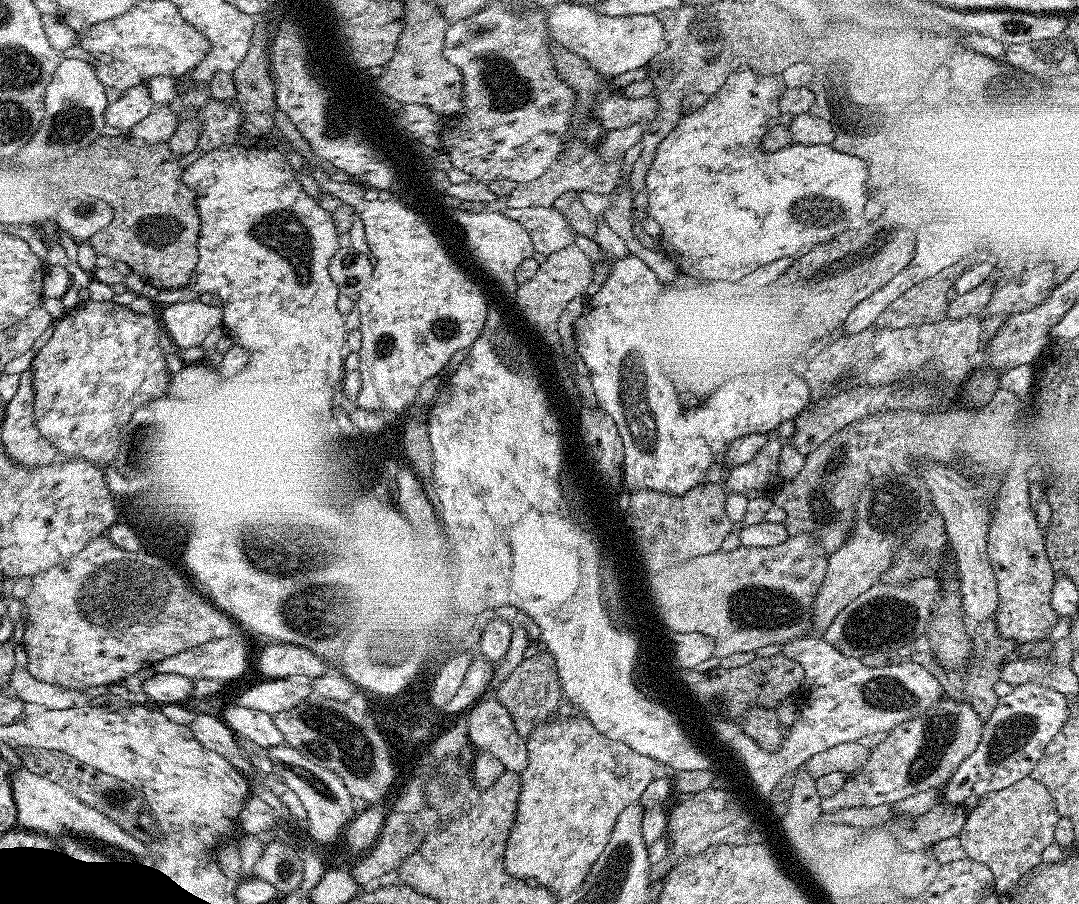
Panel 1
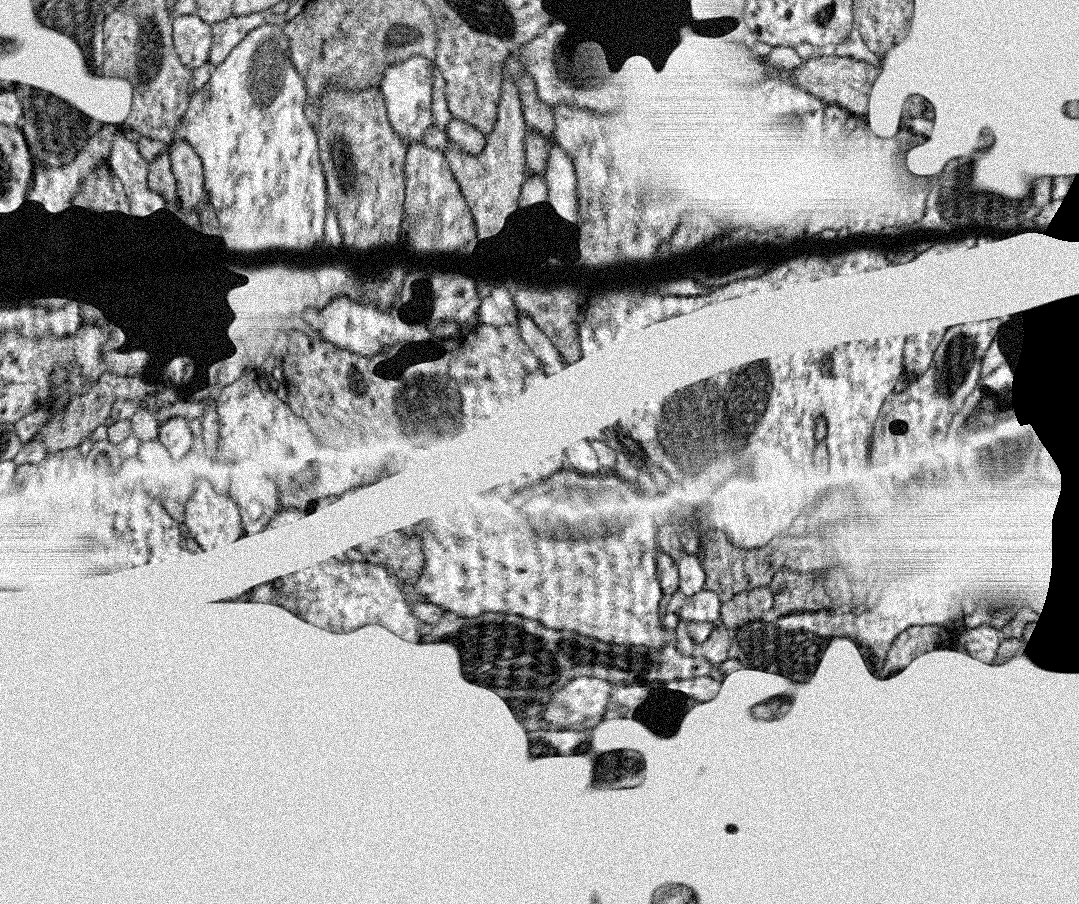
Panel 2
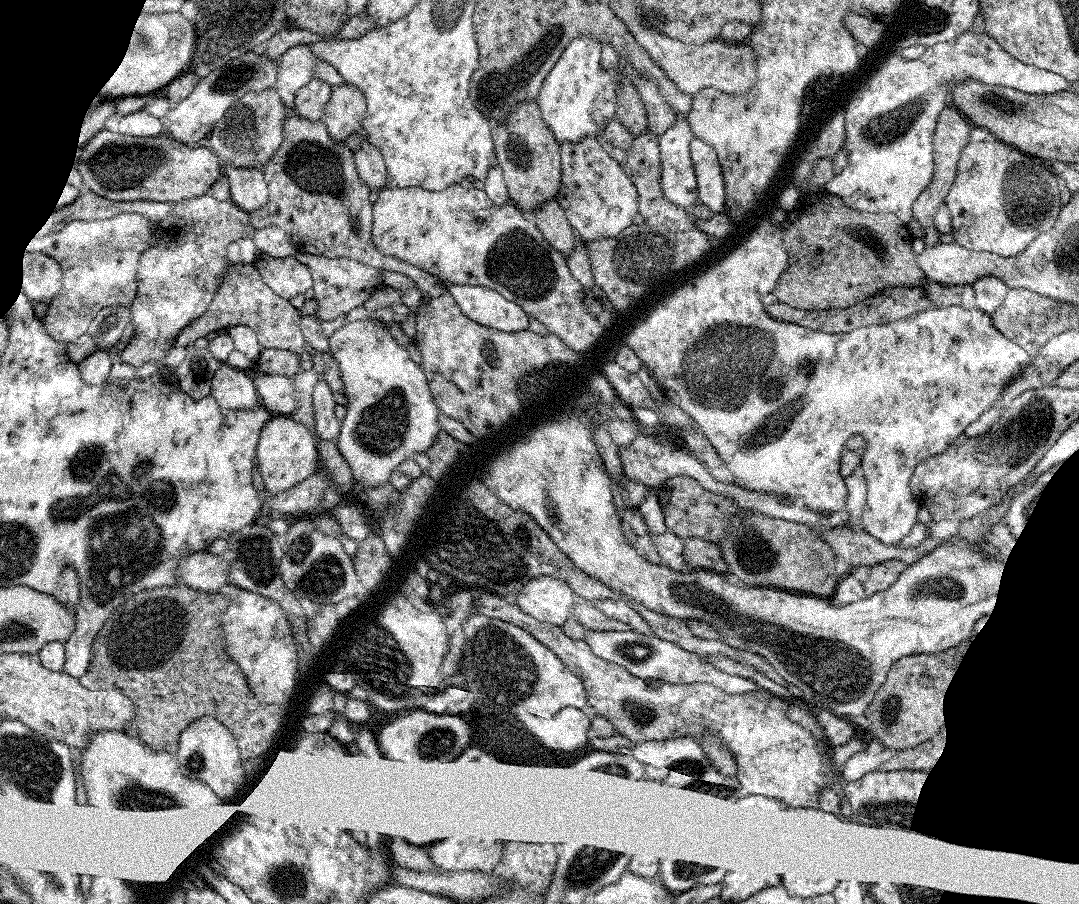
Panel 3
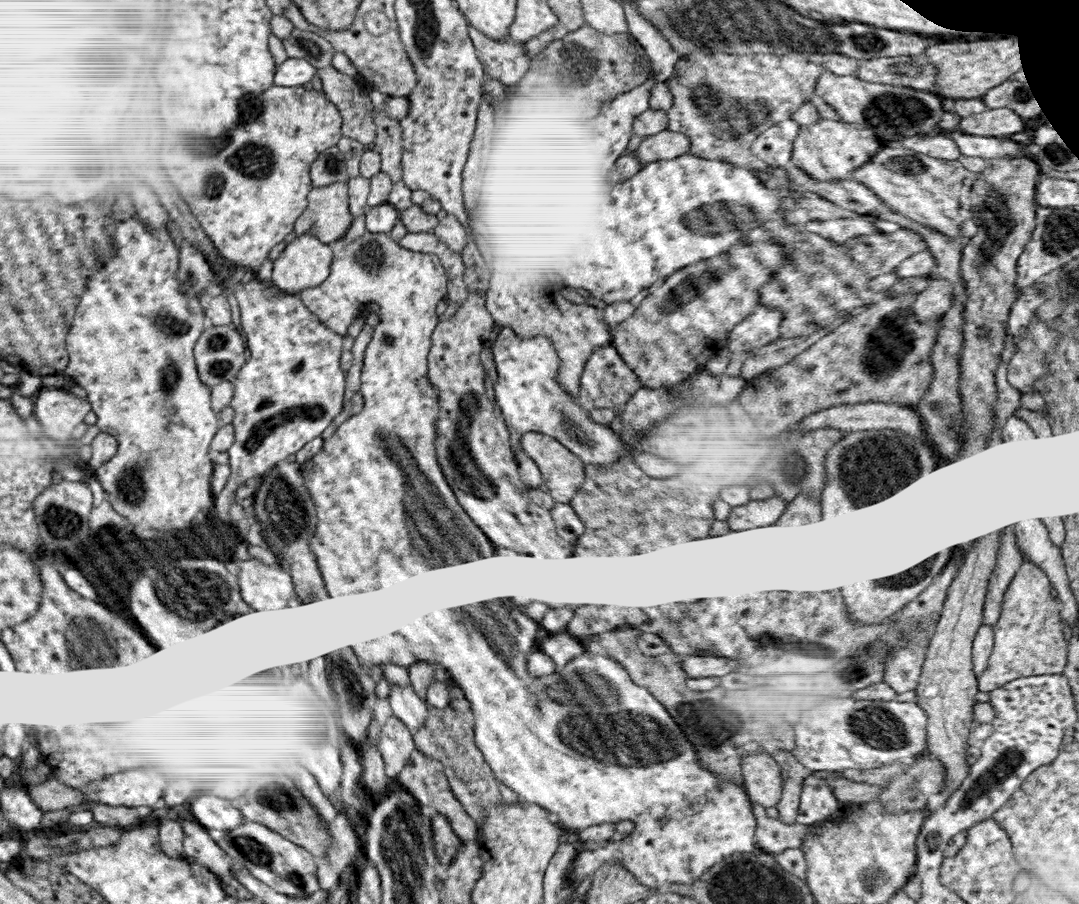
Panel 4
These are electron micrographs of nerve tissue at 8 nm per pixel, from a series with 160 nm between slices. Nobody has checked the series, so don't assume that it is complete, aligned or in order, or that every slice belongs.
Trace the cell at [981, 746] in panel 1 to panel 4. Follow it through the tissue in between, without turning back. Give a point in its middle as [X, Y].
[1033, 710]

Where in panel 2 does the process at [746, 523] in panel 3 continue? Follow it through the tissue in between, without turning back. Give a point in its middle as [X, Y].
[790, 591]

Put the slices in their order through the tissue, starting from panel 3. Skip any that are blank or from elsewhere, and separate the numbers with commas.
3, 2, 4, 1

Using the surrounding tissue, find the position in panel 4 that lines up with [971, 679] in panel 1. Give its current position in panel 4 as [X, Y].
[959, 717]

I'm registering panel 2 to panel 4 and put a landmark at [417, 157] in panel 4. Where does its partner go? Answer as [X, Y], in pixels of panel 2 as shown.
[135, 382]

